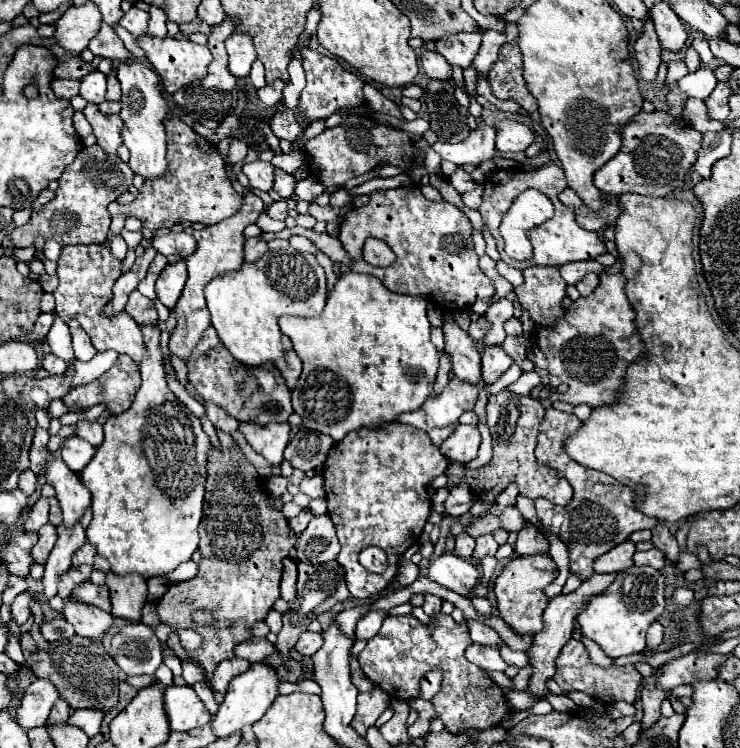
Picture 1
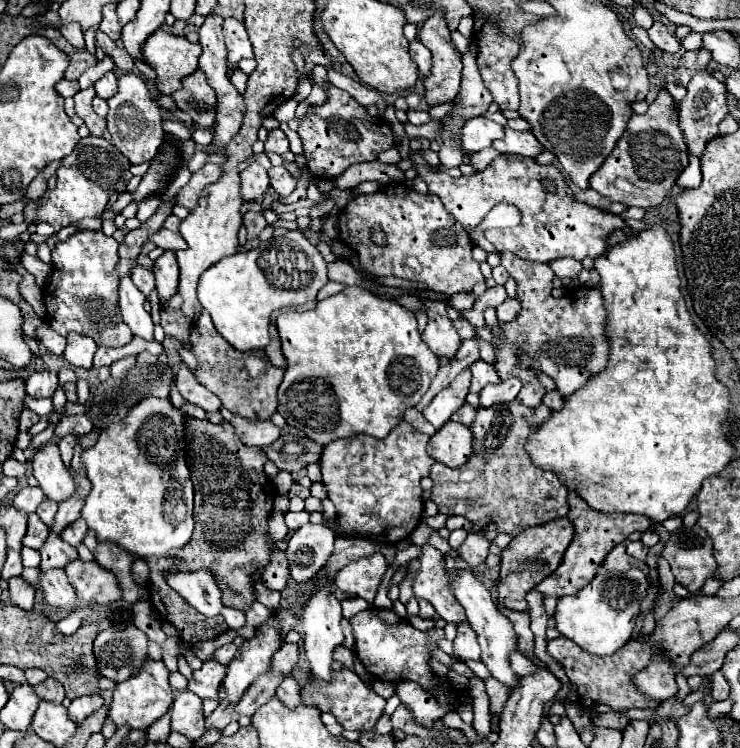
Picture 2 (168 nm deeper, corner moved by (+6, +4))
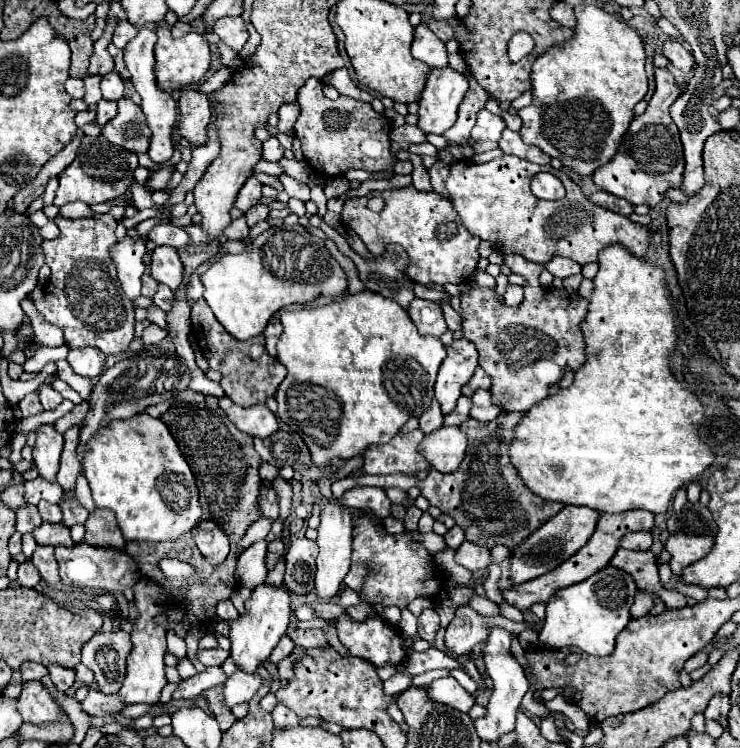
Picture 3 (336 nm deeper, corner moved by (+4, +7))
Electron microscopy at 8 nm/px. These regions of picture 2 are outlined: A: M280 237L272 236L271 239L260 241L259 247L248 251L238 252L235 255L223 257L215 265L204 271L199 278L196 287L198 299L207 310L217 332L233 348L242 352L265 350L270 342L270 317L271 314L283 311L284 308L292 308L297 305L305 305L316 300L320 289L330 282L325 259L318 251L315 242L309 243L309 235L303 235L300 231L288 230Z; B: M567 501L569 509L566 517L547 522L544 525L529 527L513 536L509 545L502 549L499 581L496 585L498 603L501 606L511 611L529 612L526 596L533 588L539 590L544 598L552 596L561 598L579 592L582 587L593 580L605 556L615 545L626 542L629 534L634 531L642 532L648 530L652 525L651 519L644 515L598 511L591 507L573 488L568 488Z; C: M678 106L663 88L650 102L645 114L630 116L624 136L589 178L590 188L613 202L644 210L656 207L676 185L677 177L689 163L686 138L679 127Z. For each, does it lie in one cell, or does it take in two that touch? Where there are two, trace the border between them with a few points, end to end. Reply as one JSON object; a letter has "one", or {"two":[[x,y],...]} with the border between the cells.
{"A":"one","B":{"two":[[565,519],[570,522],[573,529],[570,542],[566,546],[558,565],[536,587]]},"C":"one"}

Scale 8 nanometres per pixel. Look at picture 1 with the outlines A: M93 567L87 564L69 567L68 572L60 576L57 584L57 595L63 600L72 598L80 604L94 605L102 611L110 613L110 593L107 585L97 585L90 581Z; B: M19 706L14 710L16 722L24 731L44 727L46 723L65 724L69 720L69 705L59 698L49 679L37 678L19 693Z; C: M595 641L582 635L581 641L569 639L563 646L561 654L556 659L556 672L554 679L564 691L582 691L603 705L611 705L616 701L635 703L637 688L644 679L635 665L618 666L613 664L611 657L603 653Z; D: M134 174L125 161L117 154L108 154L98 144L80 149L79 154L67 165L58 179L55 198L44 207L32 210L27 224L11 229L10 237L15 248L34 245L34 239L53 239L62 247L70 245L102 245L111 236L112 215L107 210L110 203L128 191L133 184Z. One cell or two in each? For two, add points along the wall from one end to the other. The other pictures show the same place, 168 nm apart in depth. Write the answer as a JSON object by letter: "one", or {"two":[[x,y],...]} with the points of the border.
{"A":{"two":[[89,580],[87,579],[79,583],[70,592],[70,597]]},"B":{"two":[[59,698],[50,709],[47,718],[49,721]]},"C":{"two":[[581,640],[580,642],[586,649],[587,654],[596,664],[601,666],[613,664]]},"D":"one"}

